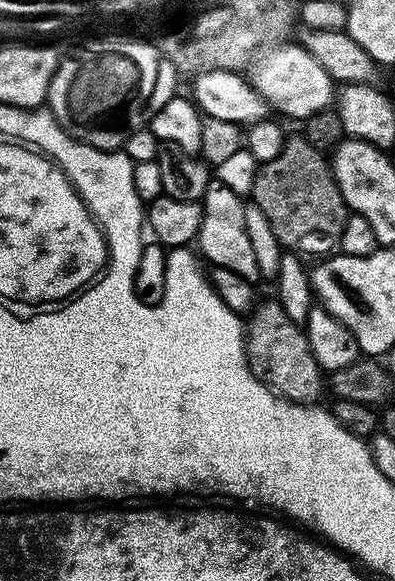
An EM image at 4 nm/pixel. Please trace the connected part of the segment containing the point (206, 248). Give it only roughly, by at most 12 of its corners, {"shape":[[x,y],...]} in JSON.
{"shape":[[212,180],[198,253],[253,284],[261,275],[244,199]]}

